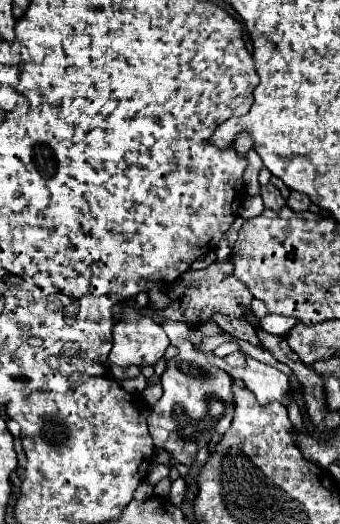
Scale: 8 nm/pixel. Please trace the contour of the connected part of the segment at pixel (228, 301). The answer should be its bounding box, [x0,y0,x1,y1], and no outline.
[142,259,254,329]

